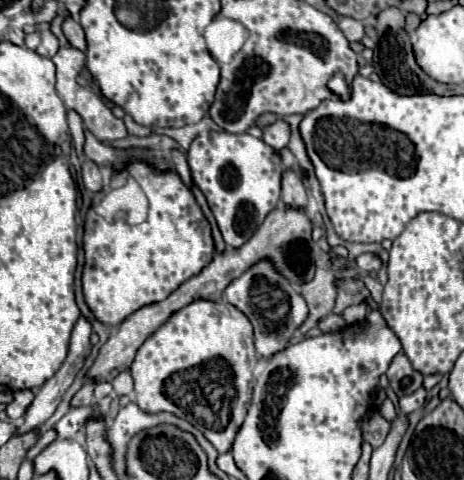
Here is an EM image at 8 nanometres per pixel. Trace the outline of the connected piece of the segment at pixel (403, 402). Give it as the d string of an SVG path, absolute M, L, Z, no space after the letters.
M419 388L417 392L413 392L413 394L409 394L409 396L401 396L401 398L399 398L399 408L401 408L401 412L403 412L403 414L409 414L409 412L421 408L421 406L425 404L425 394L427 394L427 390L425 390L425 388Z

